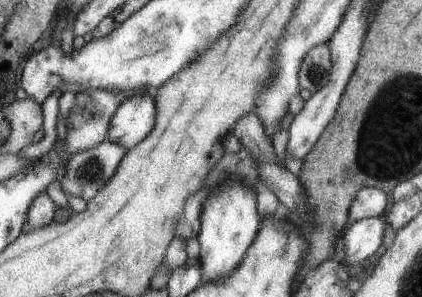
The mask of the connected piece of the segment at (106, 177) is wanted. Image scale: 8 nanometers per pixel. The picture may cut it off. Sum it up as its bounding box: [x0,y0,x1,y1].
[59,140,126,203]

